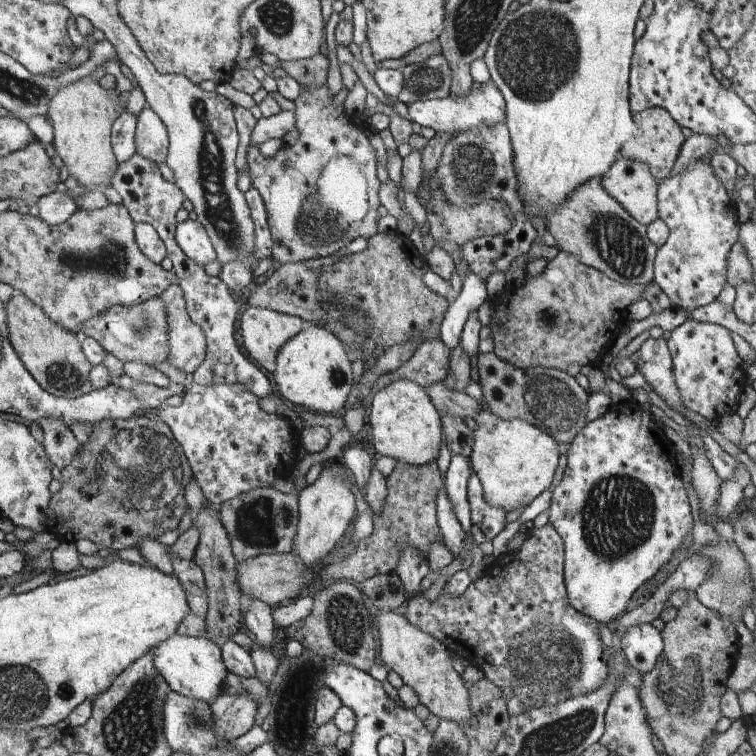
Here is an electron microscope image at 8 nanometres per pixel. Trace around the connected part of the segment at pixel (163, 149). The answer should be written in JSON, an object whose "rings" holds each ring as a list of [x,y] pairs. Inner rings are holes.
{"rings":[[[144,107],[137,116],[134,144],[136,153],[162,164],[166,162],[169,136],[162,119],[149,107]]]}

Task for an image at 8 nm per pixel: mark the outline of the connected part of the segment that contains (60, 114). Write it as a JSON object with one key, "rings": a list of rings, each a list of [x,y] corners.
{"rings":[[[90,75],[64,86],[50,100],[47,116],[53,123],[55,152],[62,158],[70,176],[78,182],[81,191],[105,192],[110,180],[117,174],[117,158],[116,154],[112,154],[112,124],[123,112],[118,94],[113,89],[102,88],[99,80],[92,80]]]}

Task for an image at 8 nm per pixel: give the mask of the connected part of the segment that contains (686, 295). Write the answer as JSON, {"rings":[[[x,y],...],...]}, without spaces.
{"rings":[[[705,159],[697,160],[692,166],[686,166],[682,172],[671,174],[668,178],[659,181],[659,217],[666,223],[670,232],[666,244],[657,250],[653,282],[664,290],[673,307],[691,311],[708,306],[716,301],[722,290],[726,288],[728,254],[739,241],[740,223],[734,210],[734,201],[728,197],[723,182],[718,180],[711,163]]]}

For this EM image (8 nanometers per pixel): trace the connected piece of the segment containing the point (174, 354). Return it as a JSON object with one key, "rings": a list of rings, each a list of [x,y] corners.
{"rings":[[[170,285],[164,295],[160,295],[169,310],[169,348],[168,362],[193,374],[205,362],[209,352],[205,330],[188,313],[185,292],[179,286]]]}

